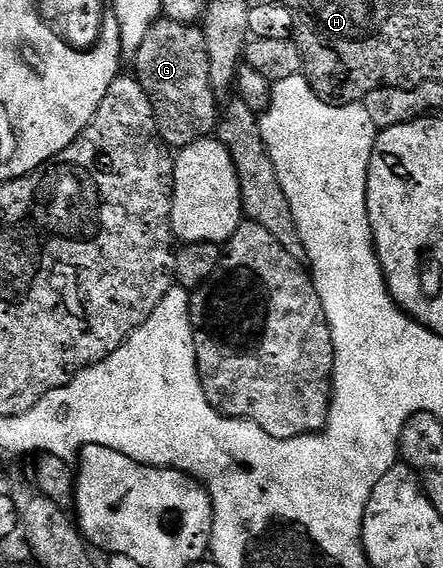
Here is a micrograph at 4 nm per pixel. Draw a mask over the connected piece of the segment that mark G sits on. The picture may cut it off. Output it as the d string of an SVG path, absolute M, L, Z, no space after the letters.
M163 18L150 26L150 34L142 42L134 61L134 75L140 81L150 106L154 106L160 137L173 149L179 150L194 142L211 137L218 123L218 101L210 86L210 54L206 50L206 38L199 27Z

